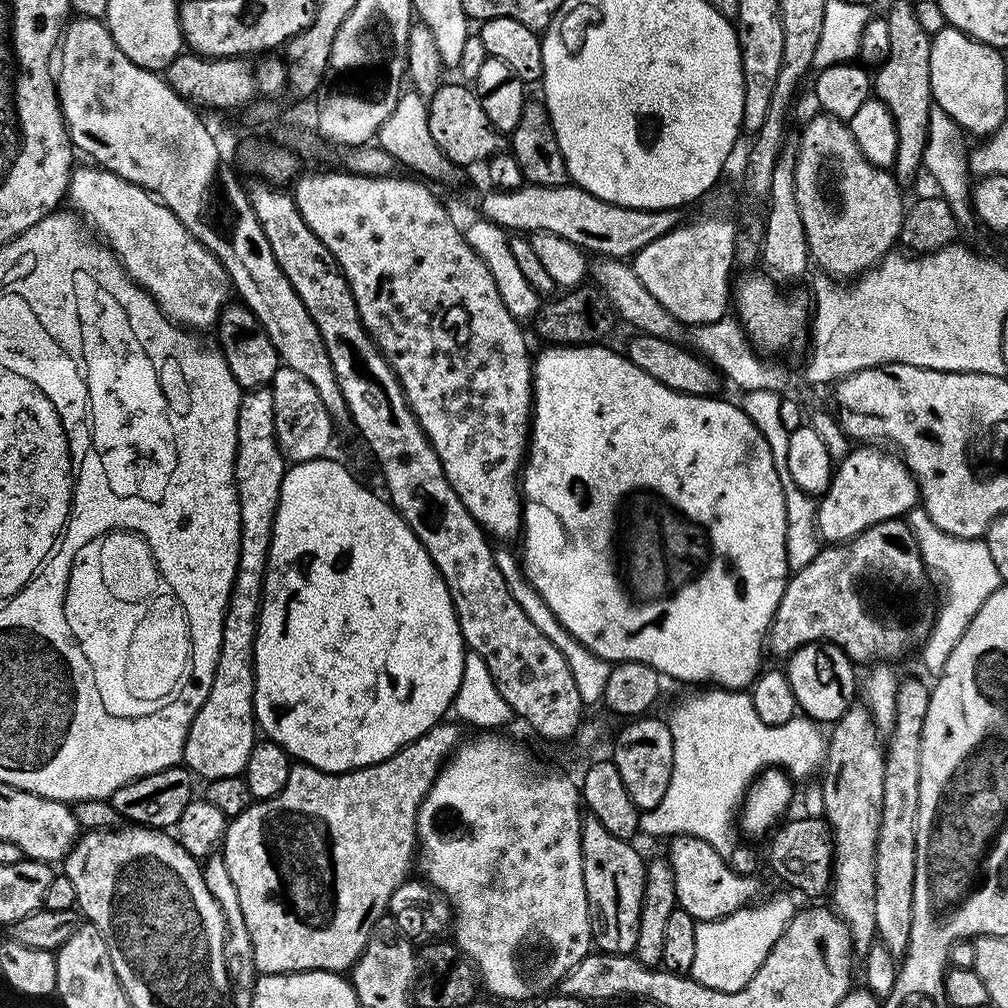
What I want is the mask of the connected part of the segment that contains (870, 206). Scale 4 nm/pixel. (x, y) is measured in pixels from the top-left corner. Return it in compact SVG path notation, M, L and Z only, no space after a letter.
M816 114L805 126L804 133L800 136L800 148L797 147L795 153L794 190L798 214L802 214L808 255L814 261L815 267L817 264L820 270L833 278L856 278L865 270L876 267L897 247L900 239L906 209L906 199L900 193L901 181L889 169L870 163L862 150L858 150L858 142L854 142L854 134L847 123L833 116Z

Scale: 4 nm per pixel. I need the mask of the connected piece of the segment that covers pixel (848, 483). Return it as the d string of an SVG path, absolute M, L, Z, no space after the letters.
M856 446L835 465L828 488L816 505L816 529L821 541L842 544L878 522L907 517L917 507L918 489L912 471L899 455L883 450L888 451L880 446Z

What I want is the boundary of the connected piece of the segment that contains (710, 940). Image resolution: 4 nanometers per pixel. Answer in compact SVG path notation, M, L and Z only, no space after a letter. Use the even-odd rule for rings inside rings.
M788 896L763 900L739 908L736 912L728 912L718 920L704 918L697 923L694 966L690 973L692 979L719 992L746 986L794 915L792 900Z

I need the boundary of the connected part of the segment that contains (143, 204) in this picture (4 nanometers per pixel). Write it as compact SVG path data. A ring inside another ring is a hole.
M77 167L73 171L72 180L68 183L67 194L70 204L72 200L73 206L71 207L89 225L92 223L101 232L99 235L103 243L111 248L114 255L120 259L120 265L128 271L128 276L156 299L156 305L164 311L164 315L169 320L188 330L208 327L211 329L219 321L220 311L230 300L228 297L228 292L230 296L230 281L222 262L218 262L213 252L201 240L194 238L190 230L186 230L182 222L178 222L176 215L151 192L139 188L134 182L118 174L107 172L104 168L91 167Z

